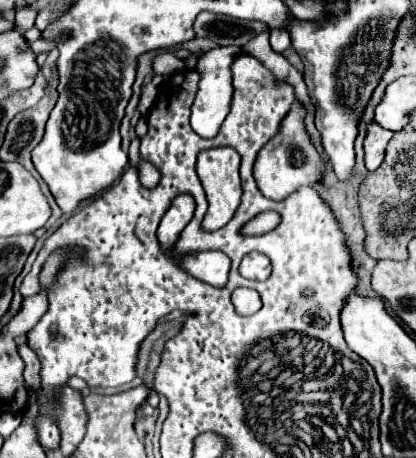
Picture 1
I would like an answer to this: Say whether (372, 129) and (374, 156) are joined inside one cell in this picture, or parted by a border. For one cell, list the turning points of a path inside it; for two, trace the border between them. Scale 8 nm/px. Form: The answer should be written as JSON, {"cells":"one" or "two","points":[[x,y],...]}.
{"cells":"one","points":[[379,142]]}

